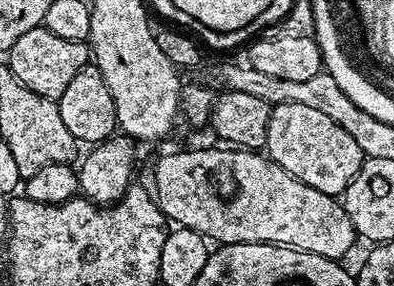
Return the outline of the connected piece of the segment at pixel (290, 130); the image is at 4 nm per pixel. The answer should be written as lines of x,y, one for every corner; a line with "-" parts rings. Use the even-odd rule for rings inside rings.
278,104
272,107
266,140
268,157
286,168
290,176
302,180
302,184
310,184
310,188
318,188
318,192
333,196
343,195
365,159
362,148
358,148
344,129
338,128
330,116
306,104

